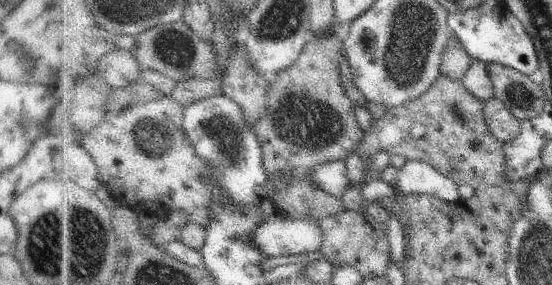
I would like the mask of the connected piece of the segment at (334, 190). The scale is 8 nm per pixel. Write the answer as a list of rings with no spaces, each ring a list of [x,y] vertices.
[[[347,160],[319,165],[317,171],[312,175],[313,181],[318,187],[338,198],[343,197],[351,187],[351,175],[349,175]]]

